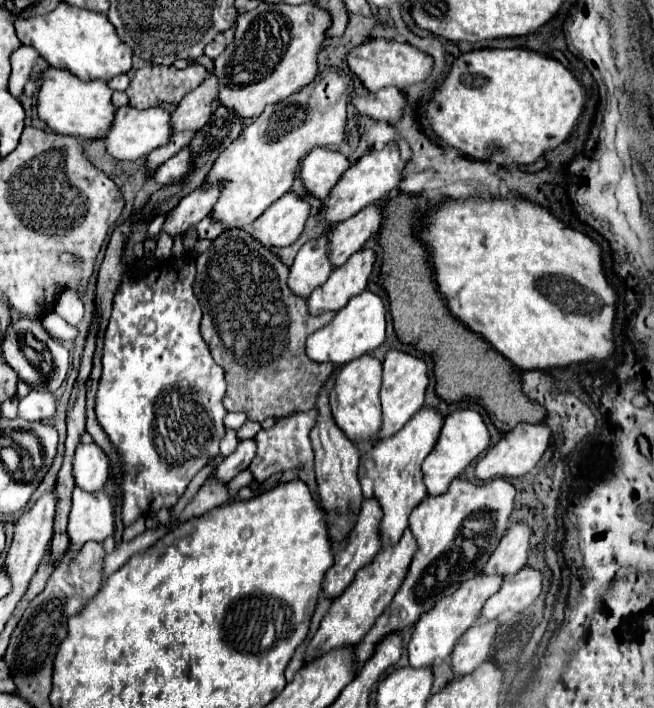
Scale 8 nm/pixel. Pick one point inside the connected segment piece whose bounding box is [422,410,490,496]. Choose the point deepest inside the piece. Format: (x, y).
(464, 436)

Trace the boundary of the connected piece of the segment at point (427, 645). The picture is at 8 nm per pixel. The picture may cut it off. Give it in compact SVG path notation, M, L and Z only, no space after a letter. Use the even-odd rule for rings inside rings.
M476 574L474 578L460 584L460 588L456 592L452 592L450 596L444 596L444 600L440 600L432 610L424 612L424 616L420 616L420 620L414 624L412 640L408 642L410 666L414 666L414 668L432 666L436 660L450 658L450 654L454 650L454 644L476 622L476 618L482 612L482 606L500 588L502 582L504 582L504 576Z

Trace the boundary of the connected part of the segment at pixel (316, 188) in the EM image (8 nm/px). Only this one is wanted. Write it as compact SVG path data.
M314 148L302 162L302 180L316 198L328 200L332 188L338 184L342 174L350 168L348 156L326 148Z

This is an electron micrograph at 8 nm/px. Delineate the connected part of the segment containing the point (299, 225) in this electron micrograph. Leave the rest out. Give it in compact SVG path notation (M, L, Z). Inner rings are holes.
M286 192L252 224L250 234L266 248L290 246L300 238L308 218L310 204L294 192Z

